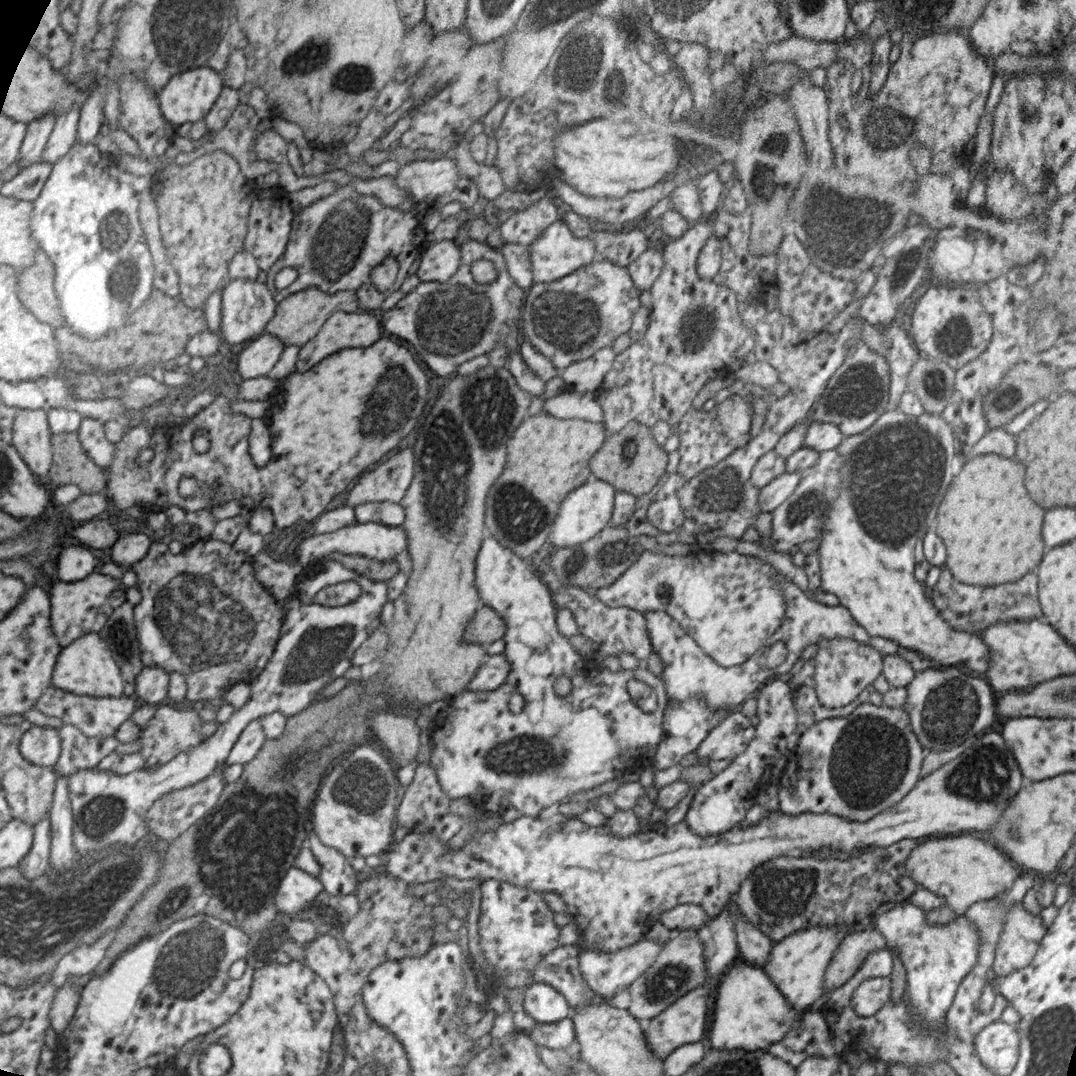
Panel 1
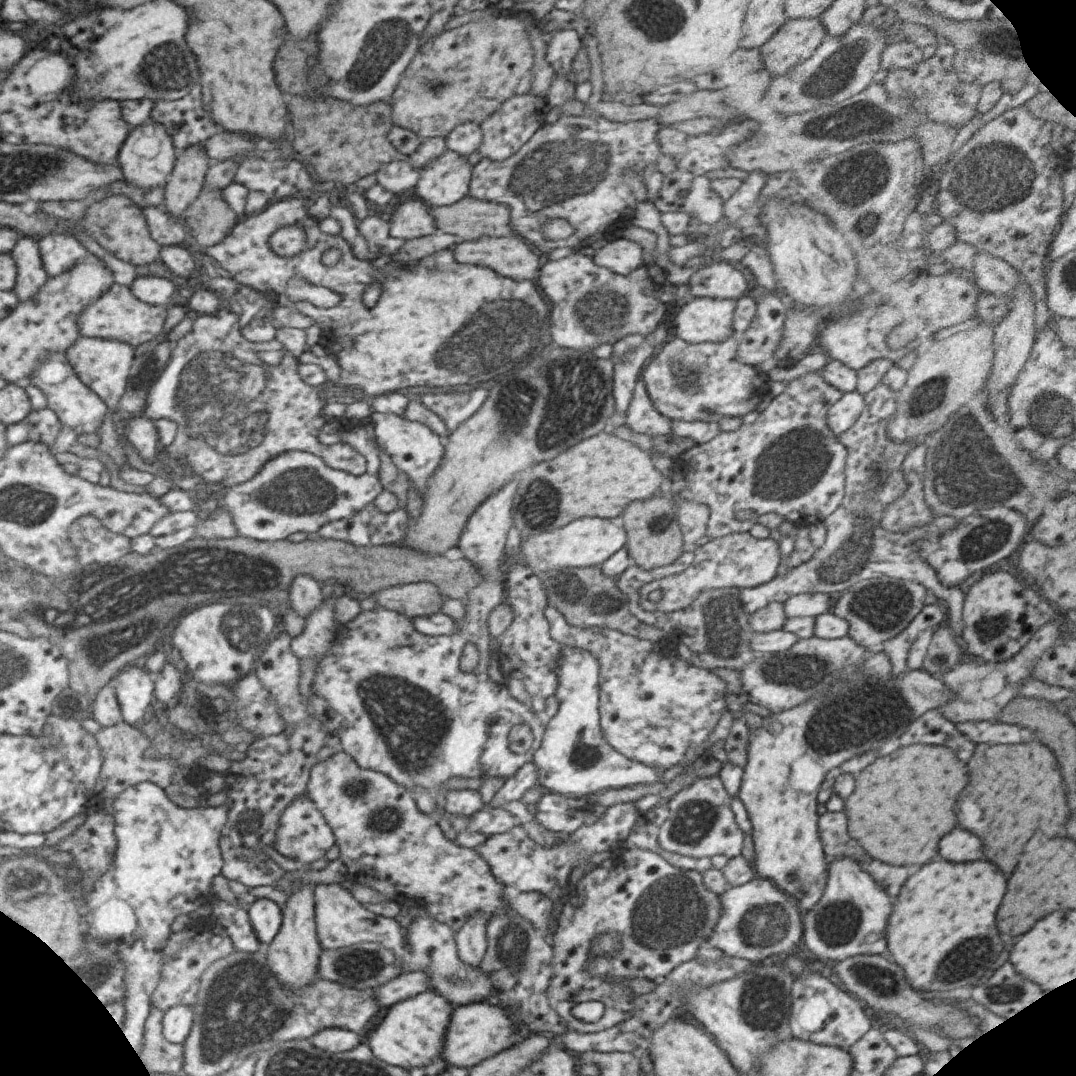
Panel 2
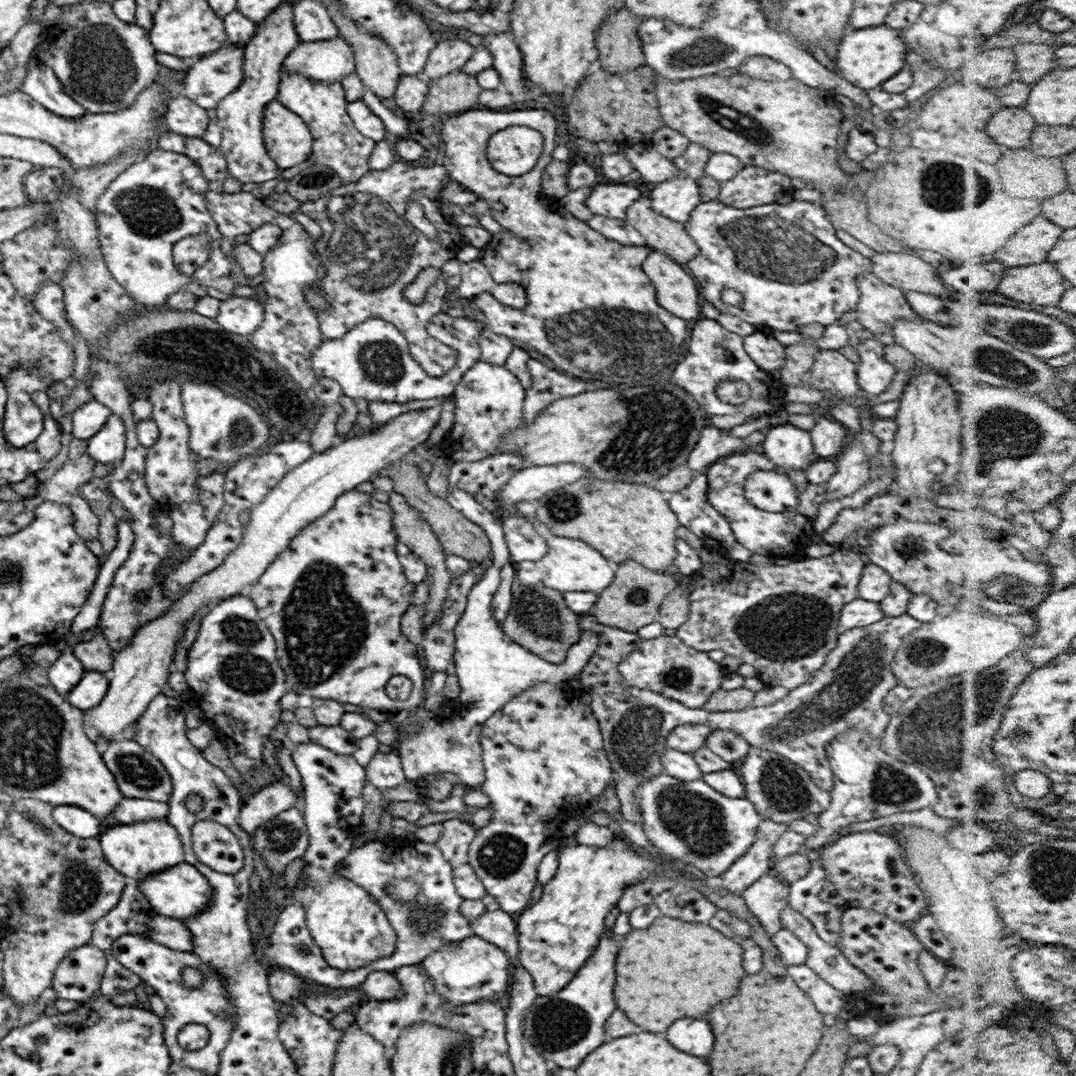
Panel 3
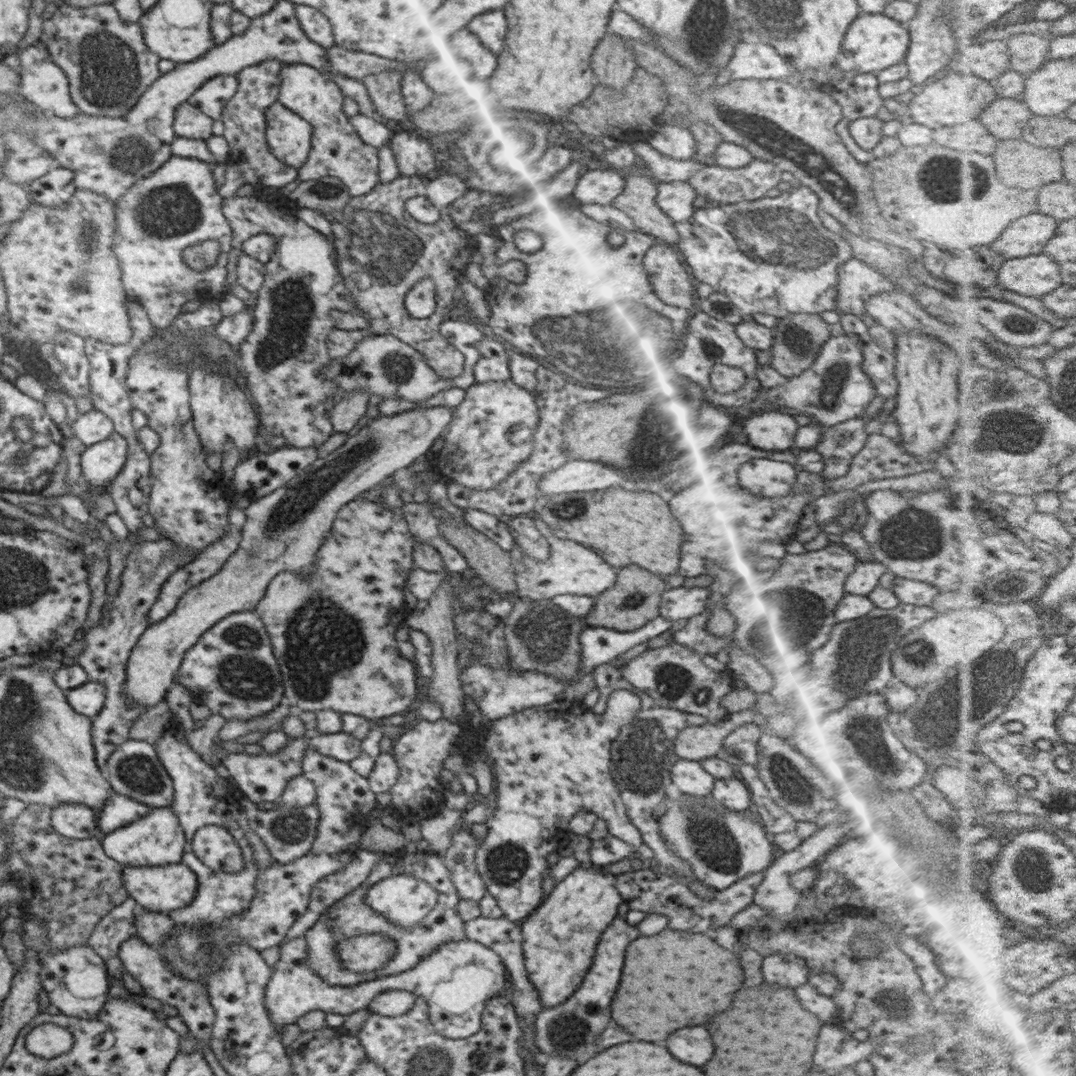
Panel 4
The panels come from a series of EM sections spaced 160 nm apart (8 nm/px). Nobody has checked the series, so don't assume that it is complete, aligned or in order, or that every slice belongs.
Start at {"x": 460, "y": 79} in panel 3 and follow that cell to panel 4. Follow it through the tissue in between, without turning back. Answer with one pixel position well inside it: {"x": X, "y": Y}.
{"x": 445, "y": 113}

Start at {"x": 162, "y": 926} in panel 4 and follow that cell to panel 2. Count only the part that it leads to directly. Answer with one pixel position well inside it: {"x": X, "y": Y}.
{"x": 502, "y": 1066}

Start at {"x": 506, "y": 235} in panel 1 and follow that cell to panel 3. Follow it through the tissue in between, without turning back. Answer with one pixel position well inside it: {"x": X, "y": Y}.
{"x": 828, "y": 439}

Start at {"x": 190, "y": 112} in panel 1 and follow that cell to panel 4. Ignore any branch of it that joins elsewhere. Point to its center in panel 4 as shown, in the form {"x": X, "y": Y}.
{"x": 873, "y": 42}

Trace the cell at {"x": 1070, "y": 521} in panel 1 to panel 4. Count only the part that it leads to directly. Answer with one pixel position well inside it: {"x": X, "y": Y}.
{"x": 692, "y": 1046}

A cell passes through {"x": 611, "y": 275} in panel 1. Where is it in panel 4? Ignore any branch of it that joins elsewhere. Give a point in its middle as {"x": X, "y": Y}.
{"x": 767, "y": 519}

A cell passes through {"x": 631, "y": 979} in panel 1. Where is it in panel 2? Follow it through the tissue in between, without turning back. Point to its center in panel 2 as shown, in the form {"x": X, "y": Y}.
{"x": 429, "y": 945}

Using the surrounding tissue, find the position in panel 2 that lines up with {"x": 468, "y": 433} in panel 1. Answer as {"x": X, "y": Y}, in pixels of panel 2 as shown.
{"x": 545, "y": 412}

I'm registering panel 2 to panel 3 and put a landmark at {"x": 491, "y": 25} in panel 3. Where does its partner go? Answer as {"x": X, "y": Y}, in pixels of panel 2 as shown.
{"x": 199, "y": 150}

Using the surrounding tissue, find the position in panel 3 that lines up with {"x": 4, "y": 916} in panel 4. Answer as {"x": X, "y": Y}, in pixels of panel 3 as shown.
{"x": 0, "y": 909}

